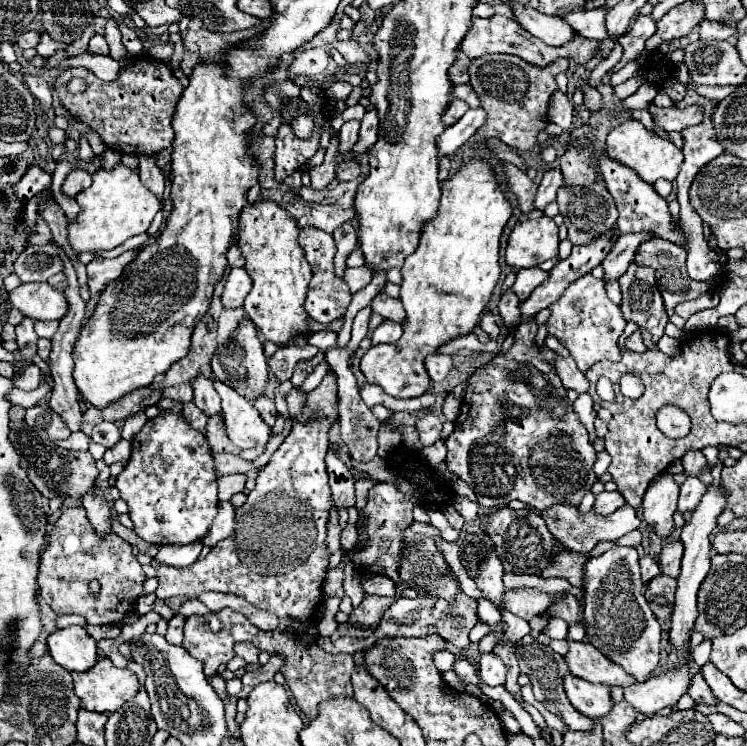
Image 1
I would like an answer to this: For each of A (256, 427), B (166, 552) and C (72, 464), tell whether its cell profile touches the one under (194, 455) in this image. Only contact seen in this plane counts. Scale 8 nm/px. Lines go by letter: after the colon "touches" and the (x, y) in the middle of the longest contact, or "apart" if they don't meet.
A: apart
B: touches (180, 544)
C: apart

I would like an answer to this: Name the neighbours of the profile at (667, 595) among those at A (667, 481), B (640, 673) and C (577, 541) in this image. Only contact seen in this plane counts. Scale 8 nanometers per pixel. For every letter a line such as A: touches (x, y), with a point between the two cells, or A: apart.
A: apart
B: touches (648, 604)
C: apart

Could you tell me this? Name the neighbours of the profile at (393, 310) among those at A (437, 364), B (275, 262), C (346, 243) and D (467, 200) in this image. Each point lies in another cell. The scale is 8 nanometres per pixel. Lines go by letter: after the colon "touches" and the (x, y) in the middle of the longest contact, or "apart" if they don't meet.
A: apart
B: apart
C: apart
D: touches (403, 309)

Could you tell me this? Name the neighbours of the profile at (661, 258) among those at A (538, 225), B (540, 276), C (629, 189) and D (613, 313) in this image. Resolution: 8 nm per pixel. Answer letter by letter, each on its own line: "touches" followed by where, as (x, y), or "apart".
A: apart
B: apart
C: touches (670, 241)
D: apart

